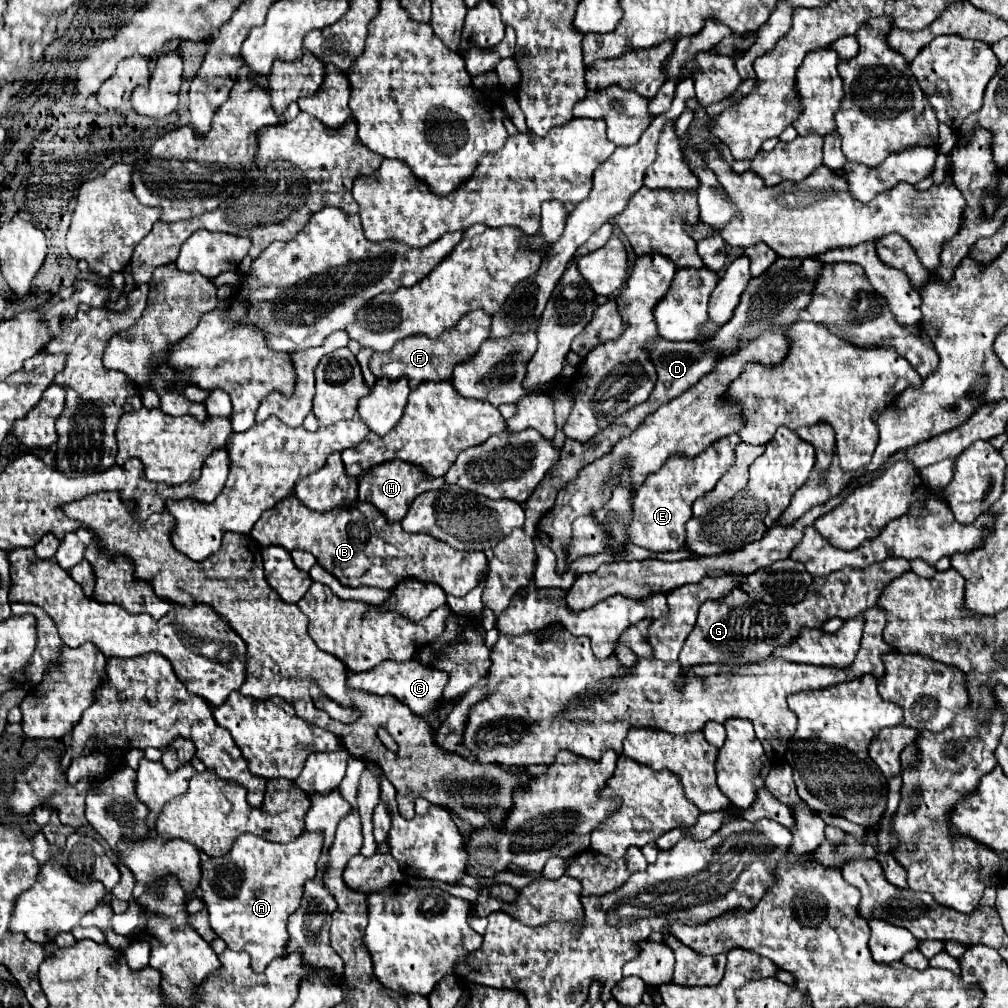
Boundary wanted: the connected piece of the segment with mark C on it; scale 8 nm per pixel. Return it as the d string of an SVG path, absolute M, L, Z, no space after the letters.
M407 660L407 662L381 662L375 668L361 672L361 674L349 674L347 676L347 688L349 690L361 690L361 692L371 692L377 696L393 696L401 704L405 704L413 714L427 714L437 710L437 702L441 700L443 688L447 684L447 674L437 672L431 668L423 668L417 660Z

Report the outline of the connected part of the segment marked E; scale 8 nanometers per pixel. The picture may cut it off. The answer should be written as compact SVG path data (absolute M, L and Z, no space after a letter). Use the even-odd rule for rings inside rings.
M729 434L717 440L715 444L711 444L705 452L697 454L695 458L673 454L657 472L649 474L645 482L637 488L637 494L633 500L635 516L629 526L631 542L653 552L679 550L681 540L685 540L685 522L693 516L691 512L693 502L705 496L717 484L723 472L729 470L729 466L735 460L733 450L739 442L741 442L739 434Z

